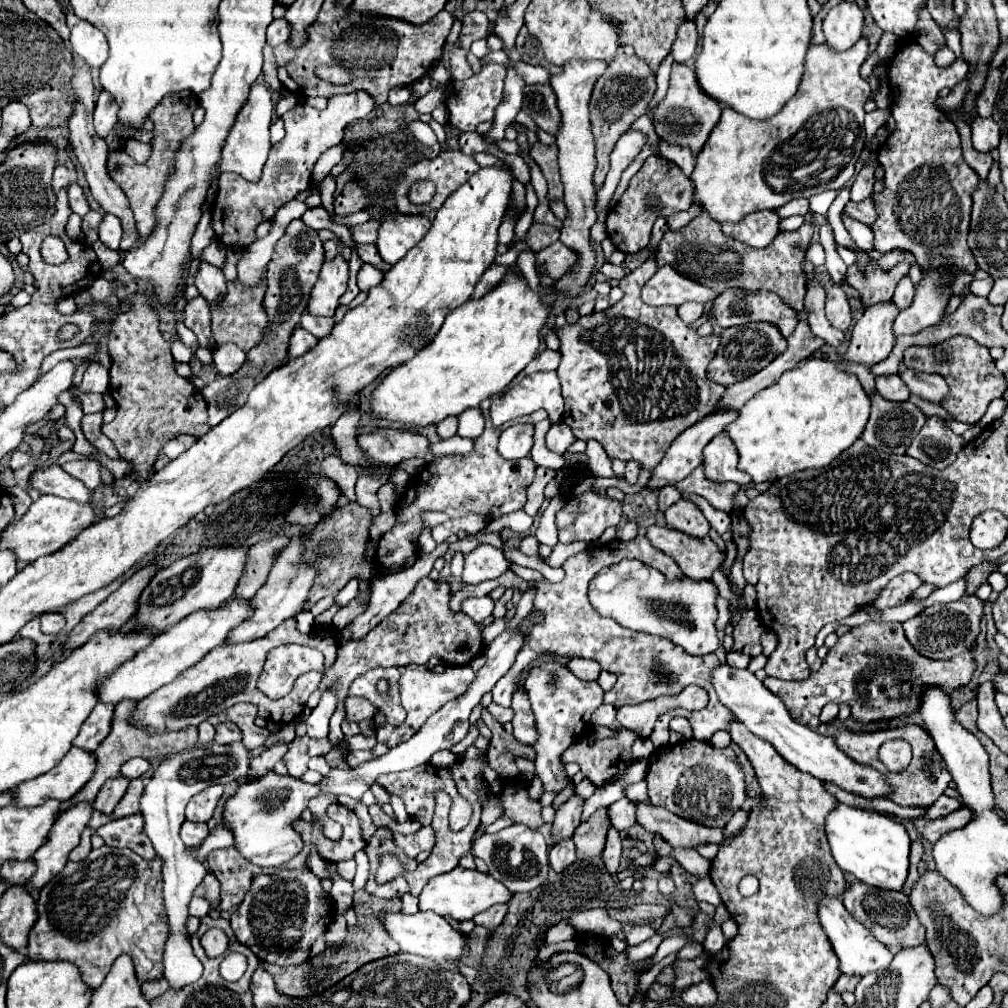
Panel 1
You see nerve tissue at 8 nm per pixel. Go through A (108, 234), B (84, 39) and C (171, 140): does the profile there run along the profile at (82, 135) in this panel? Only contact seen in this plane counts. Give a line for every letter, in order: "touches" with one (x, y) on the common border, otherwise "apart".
A: touches (121, 227)
B: touches (82, 58)
C: touches (123, 193)

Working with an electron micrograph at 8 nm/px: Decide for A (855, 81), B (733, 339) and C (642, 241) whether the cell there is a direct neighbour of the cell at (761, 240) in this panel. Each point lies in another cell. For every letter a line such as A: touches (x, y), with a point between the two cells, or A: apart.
A: touches (747, 214)
B: apart
C: apart

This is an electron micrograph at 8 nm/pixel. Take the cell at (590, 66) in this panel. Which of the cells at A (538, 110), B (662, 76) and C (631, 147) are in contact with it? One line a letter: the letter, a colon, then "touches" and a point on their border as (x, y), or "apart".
A: touches (557, 107)
B: apart
C: touches (594, 206)

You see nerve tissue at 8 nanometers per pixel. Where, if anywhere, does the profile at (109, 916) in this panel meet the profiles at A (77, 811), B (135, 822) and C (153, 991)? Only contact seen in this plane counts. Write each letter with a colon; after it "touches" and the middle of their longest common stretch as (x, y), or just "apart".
A: touches (56, 875)
B: touches (132, 850)
C: touches (151, 978)

